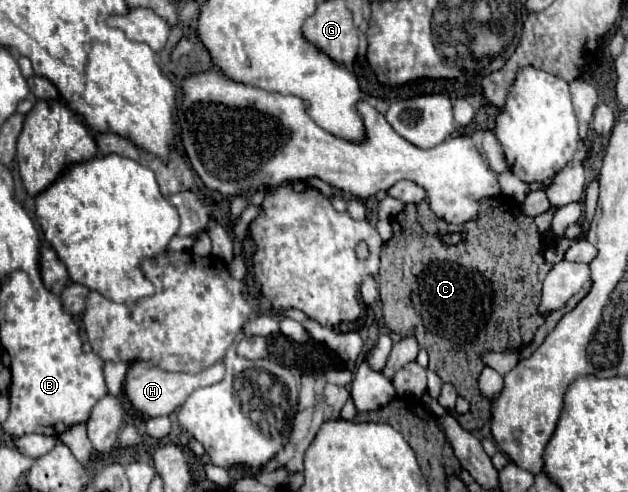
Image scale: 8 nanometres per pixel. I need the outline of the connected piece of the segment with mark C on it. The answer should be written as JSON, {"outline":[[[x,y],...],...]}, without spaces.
{"outline":[[[506,197],[484,201],[480,207],[480,217],[468,225],[462,225],[462,233],[466,233],[466,237],[456,245],[444,245],[440,239],[422,231],[420,223],[416,221],[414,205],[406,205],[406,209],[392,219],[392,229],[392,239],[384,241],[382,245],[378,275],[384,323],[400,337],[412,335],[420,341],[420,347],[424,347],[430,355],[428,369],[436,371],[444,383],[454,385],[458,395],[470,401],[470,415],[478,427],[482,427],[490,421],[490,401],[478,393],[478,375],[484,369],[480,355],[488,351],[504,353],[522,349],[532,341],[536,329],[544,323],[544,315],[540,315],[536,307],[540,303],[542,281],[552,269],[552,263],[544,261],[542,257],[542,235],[538,233],[534,219],[526,217],[520,205]]]}

